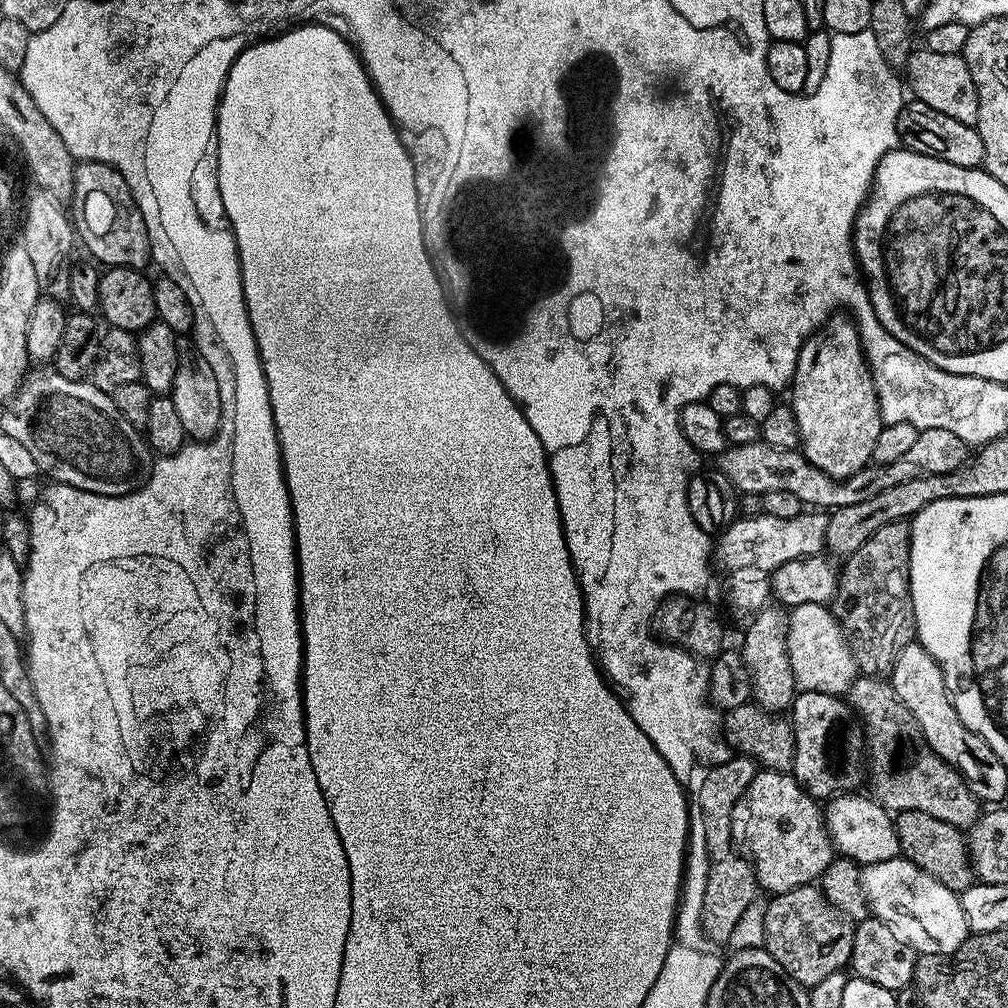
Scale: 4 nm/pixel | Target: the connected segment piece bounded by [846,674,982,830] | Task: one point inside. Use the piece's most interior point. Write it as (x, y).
(923, 782)

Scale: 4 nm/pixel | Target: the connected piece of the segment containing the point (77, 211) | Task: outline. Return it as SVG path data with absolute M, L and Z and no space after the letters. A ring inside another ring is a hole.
M97 160L76 164L70 197L70 219L79 243L81 240L88 247L87 255L93 261L104 266L123 266L137 270L145 267L143 264L152 252L152 240L148 237L151 236L150 230L132 193L130 186L126 186L126 176L116 168Z

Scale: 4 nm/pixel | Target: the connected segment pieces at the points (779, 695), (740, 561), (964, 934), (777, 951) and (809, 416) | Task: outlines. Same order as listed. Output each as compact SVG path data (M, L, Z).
M765 606L743 630L742 655L748 671L752 673L752 694L755 703L767 712L783 713L791 709L798 691L794 670L788 653L788 612L783 607Z
M804 510L795 520L790 518L774 518L757 514L757 516L748 516L737 518L719 533L718 539L715 541L714 548L718 553L718 564L726 568L729 573L740 570L742 567L758 566L762 571L769 574L776 571L778 566L782 566L786 562L794 562L798 558L806 558L807 556L819 556L826 548L826 528L828 526L829 513L824 510Z
M903 858L874 862L863 865L860 873L869 913L877 916L882 922L886 922L886 926L890 926L890 930L894 930L894 934L898 934L898 938L906 941L918 954L953 956L958 950L958 946L962 946L962 942L968 939L970 935L968 923L966 914L962 914L959 895L950 891L946 886L942 886L942 882L938 882L938 878L926 874L926 870L914 866L914 862Z
M817 885L775 893L764 916L763 947L786 974L800 985L811 988L828 975L845 969L852 957L853 923L829 903Z
M833 315L827 324L823 324L800 347L792 375L791 392L790 403L794 418L798 418L800 448L810 463L835 480L849 480L854 474L858 474L858 470L872 464L874 445L885 423L880 417L880 403L872 372L868 368L868 359L864 356L864 345L860 343L860 330L847 315Z

